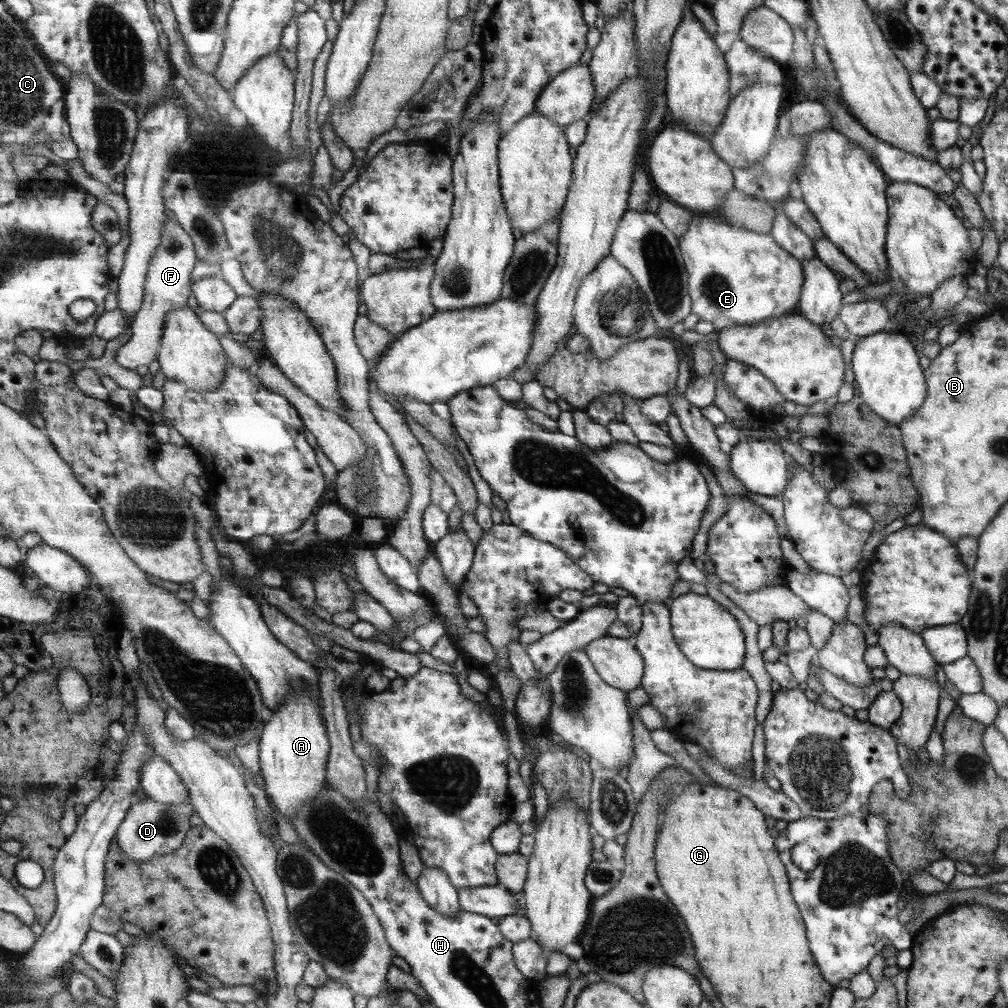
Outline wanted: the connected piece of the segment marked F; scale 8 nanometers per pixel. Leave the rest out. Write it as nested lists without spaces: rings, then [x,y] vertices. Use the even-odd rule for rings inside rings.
[[[169,221],[162,234],[161,246],[153,255],[148,272],[144,306],[132,322],[132,332],[127,344],[119,348],[115,360],[123,368],[137,372],[140,366],[151,366],[160,358],[160,348],[164,342],[166,318],[174,308],[187,306],[191,298],[193,268],[197,258],[196,244],[192,236],[176,221]]]

